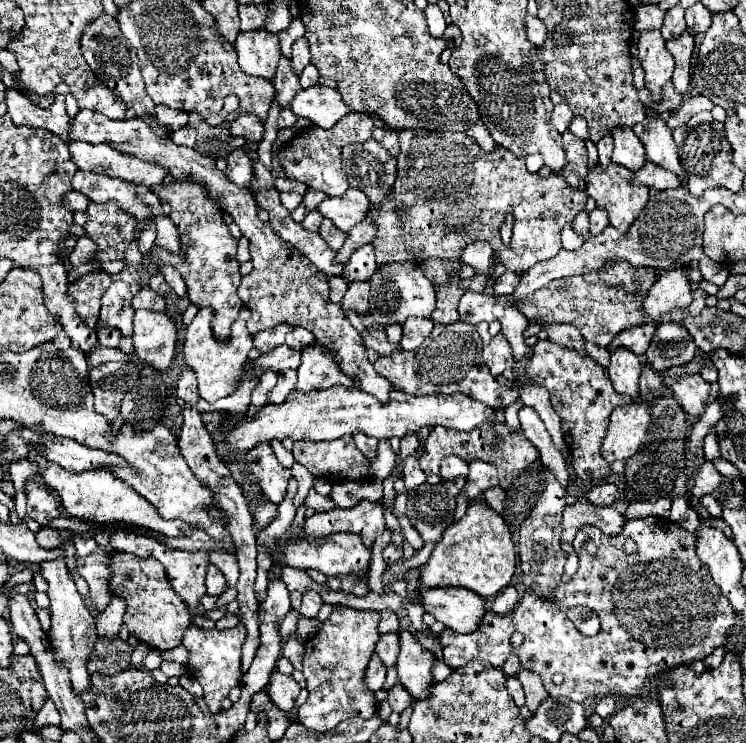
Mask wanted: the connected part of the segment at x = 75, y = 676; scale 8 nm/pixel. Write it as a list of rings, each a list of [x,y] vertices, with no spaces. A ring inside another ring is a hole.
[[[60,557],[56,561],[40,563],[40,573],[50,585],[48,597],[50,597],[50,609],[52,609],[52,627],[50,627],[48,635],[52,639],[52,645],[56,647],[56,657],[60,657],[60,665],[64,665],[70,673],[70,683],[72,683],[74,695],[80,697],[92,685],[90,675],[86,671],[86,663],[94,655],[92,651],[94,651],[94,643],[98,639],[96,629],[94,629],[94,619],[92,619],[82,595],[78,593],[72,577],[68,575],[68,567],[66,567],[64,557]]]

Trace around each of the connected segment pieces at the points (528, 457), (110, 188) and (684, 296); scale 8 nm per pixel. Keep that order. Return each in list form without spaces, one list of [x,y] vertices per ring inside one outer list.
[[[504,407],[496,409],[496,421],[500,425],[480,425],[480,429],[472,429],[468,433],[456,431],[456,429],[444,429],[444,427],[434,427],[425,442],[425,448],[420,457],[420,467],[426,475],[438,475],[440,473],[440,459],[446,455],[458,455],[466,463],[470,461],[486,461],[496,465],[500,473],[500,487],[508,489],[512,485],[512,479],[518,477],[522,471],[526,471],[530,465],[534,465],[540,459],[540,451],[524,437],[522,431],[512,431],[504,423]]]
[[[78,171],[72,179],[72,187],[96,203],[116,201],[120,209],[138,219],[138,225],[142,225],[150,217],[150,209],[134,195],[134,185],[128,185],[128,181]]]
[[[684,269],[664,271],[660,275],[660,281],[652,285],[652,289],[648,291],[642,303],[642,309],[648,317],[648,321],[644,323],[658,325],[662,315],[680,307],[688,307],[690,303],[692,303],[692,291],[688,287],[686,271]]]

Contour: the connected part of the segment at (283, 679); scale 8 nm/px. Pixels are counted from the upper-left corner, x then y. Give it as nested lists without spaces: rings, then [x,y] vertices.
[[[274,671],[270,677],[270,683],[266,687],[270,699],[284,711],[290,713],[290,709],[294,707],[294,699],[300,693],[300,685],[294,681],[292,675],[284,675],[280,671]]]

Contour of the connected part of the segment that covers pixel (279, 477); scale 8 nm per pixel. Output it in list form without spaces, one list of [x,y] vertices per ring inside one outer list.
[[[258,445],[256,449],[248,451],[244,455],[244,467],[250,481],[258,485],[260,493],[268,501],[278,505],[284,499],[292,473],[278,463],[270,445]]]

